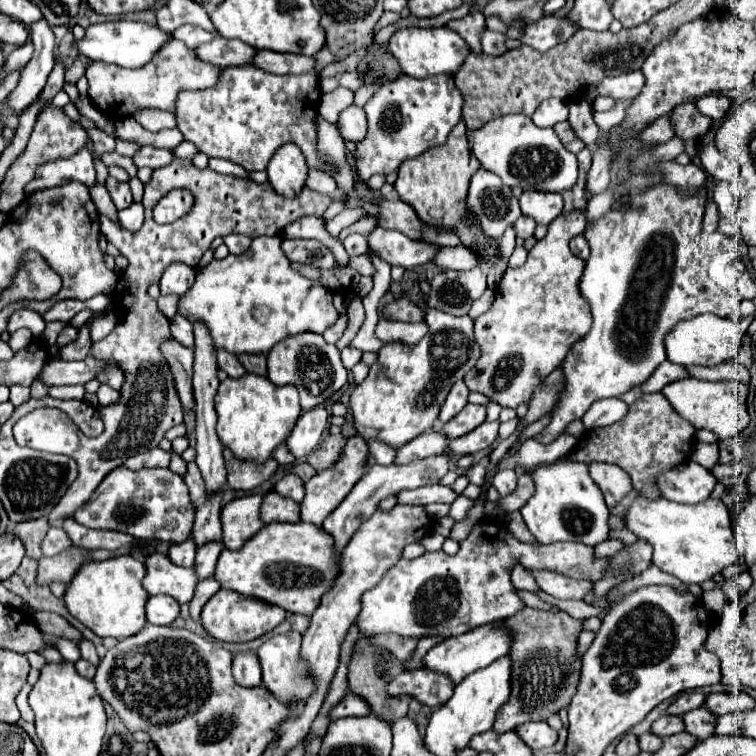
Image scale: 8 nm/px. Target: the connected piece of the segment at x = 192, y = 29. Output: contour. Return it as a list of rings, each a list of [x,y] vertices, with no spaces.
[[[179,26],[179,30],[175,30],[171,36],[181,40],[189,48],[195,48],[195,46],[199,46],[203,42],[209,42],[213,38],[211,32],[199,30],[199,26]]]

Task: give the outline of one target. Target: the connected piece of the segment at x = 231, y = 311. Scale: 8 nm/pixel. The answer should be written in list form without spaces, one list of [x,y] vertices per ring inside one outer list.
[[[279,236],[255,238],[245,254],[229,254],[227,258],[213,260],[209,266],[205,266],[203,272],[197,274],[193,288],[179,300],[179,314],[191,322],[201,318],[211,330],[215,346],[225,348],[231,354],[267,354],[279,340],[307,330],[323,334],[339,318],[339,312],[333,306],[333,294],[321,284],[315,286],[311,280],[303,278],[289,266],[289,260],[281,250]]]

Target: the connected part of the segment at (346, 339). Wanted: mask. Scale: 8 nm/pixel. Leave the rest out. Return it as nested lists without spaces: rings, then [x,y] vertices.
[[[360,298],[349,300],[347,303],[347,312],[349,314],[349,326],[343,336],[336,343],[339,350],[347,347],[349,342],[355,337],[365,320],[365,309]]]

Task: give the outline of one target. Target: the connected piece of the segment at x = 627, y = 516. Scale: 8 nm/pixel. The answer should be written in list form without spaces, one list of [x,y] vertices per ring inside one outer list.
[[[637,494],[621,518],[629,532],[653,546],[653,564],[663,572],[677,576],[685,584],[701,584],[737,560],[731,514],[721,500],[707,498],[707,502],[689,506]]]

